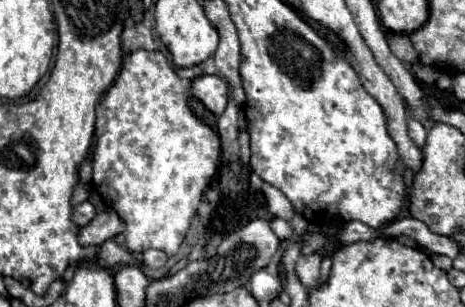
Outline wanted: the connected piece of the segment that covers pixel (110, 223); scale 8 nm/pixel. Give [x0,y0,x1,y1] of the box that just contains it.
[79,208,123,246]

